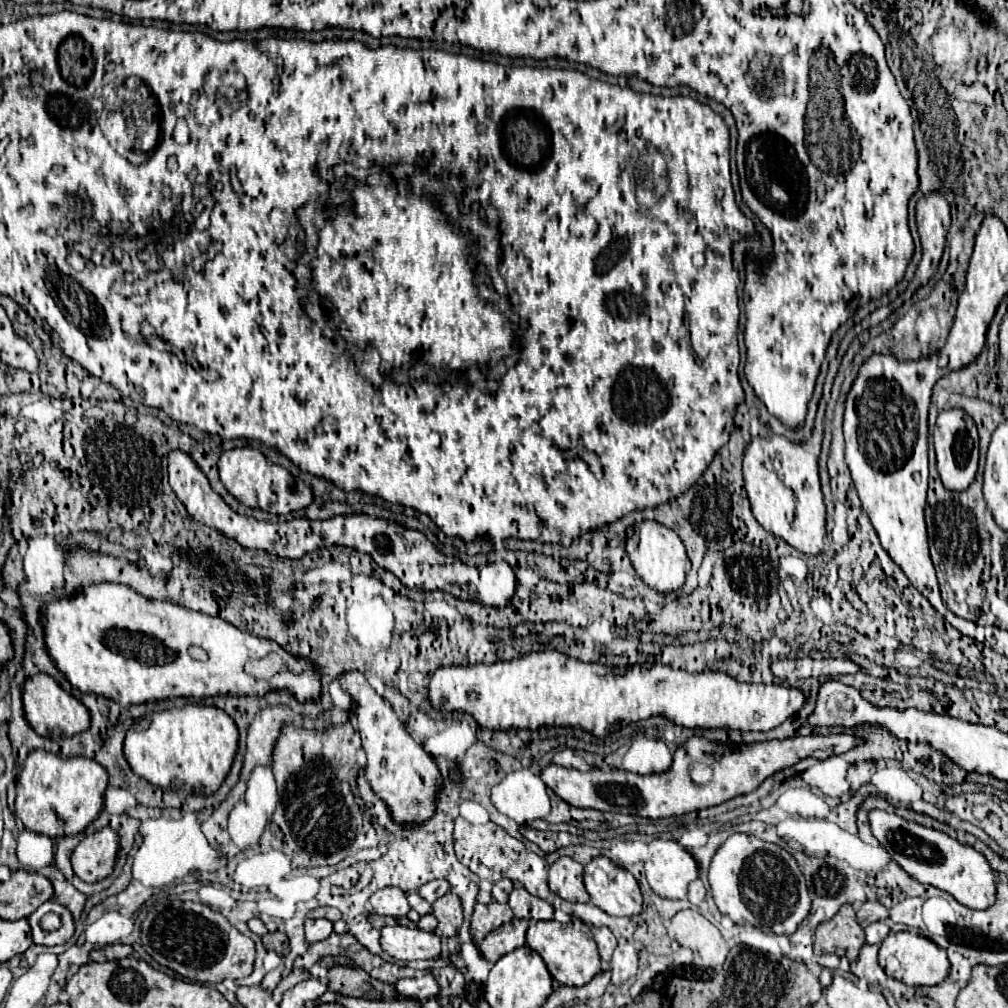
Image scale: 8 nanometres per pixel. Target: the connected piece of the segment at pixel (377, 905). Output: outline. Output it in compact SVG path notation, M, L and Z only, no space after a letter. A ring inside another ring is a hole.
M394 886L382 888L376 894L372 894L370 904L372 904L372 908L374 908L376 914L394 916L394 918L402 918L410 910L406 894L400 888L394 888Z

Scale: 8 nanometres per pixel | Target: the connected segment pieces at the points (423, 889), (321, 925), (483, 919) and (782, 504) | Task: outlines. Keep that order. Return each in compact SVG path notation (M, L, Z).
M440 878L440 880L432 880L432 882L426 882L424 886L420 886L418 894L420 894L424 900L428 900L430 904L434 904L434 902L436 902L438 898L442 898L448 890L450 890L448 880Z
M306 920L306 940L320 942L326 940L332 934L332 922L330 920Z
M492 900L490 904L476 904L474 916L472 916L472 936L474 942L482 942L486 934L500 928L504 922L510 922L514 918L512 908L508 904Z
M820 416L814 422L810 440L806 442L792 442L784 436L770 436L770 448L764 446L762 440L750 440L750 444L744 450L744 486L750 498L752 514L760 522L760 526L774 536L786 540L792 548L804 552L804 554L818 554L824 548L824 536L826 536L826 508L822 500L820 480L818 480L818 454L820 454L820 442L822 442L822 420Z

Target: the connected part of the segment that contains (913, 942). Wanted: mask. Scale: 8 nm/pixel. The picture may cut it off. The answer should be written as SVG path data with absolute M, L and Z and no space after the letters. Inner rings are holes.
M890 932L886 936L886 940L880 944L880 952L878 952L878 962L880 966L886 971L893 971L894 978L908 984L908 986L934 986L940 984L950 970L950 962L946 958L946 952L936 946L932 940L912 934L912 932ZM893 964L894 968L890 966ZM896 966L900 966L898 970ZM896 971L896 972L895 972Z

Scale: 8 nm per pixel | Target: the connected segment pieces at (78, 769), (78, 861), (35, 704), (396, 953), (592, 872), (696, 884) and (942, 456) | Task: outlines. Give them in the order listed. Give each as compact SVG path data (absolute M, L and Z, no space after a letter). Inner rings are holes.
M34 750L18 776L14 814L26 830L50 838L76 836L84 832L102 810L102 796L108 784L106 770L84 756L60 758L46 750Z
M104 828L86 836L72 852L72 868L84 882L98 882L112 874L118 850L118 836Z
M36 674L26 678L22 684L22 704L24 704L24 716L32 730L44 738L64 738L64 736L74 736L80 734L88 728L90 724L90 714L88 710L68 692L64 692L54 678L48 674Z
M384 926L380 930L382 948L396 960L426 960L442 956L442 940L434 932L408 926Z
M598 856L586 864L584 886L590 902L610 916L634 916L642 910L642 894L636 878L610 858Z
M694 880L694 882L688 886L688 900L698 906L698 904L704 900L704 896L706 896L704 884L702 884L700 880Z
M960 408L940 412L934 428L934 448L942 484L952 492L966 490L976 476L979 462L979 436L974 420Z

